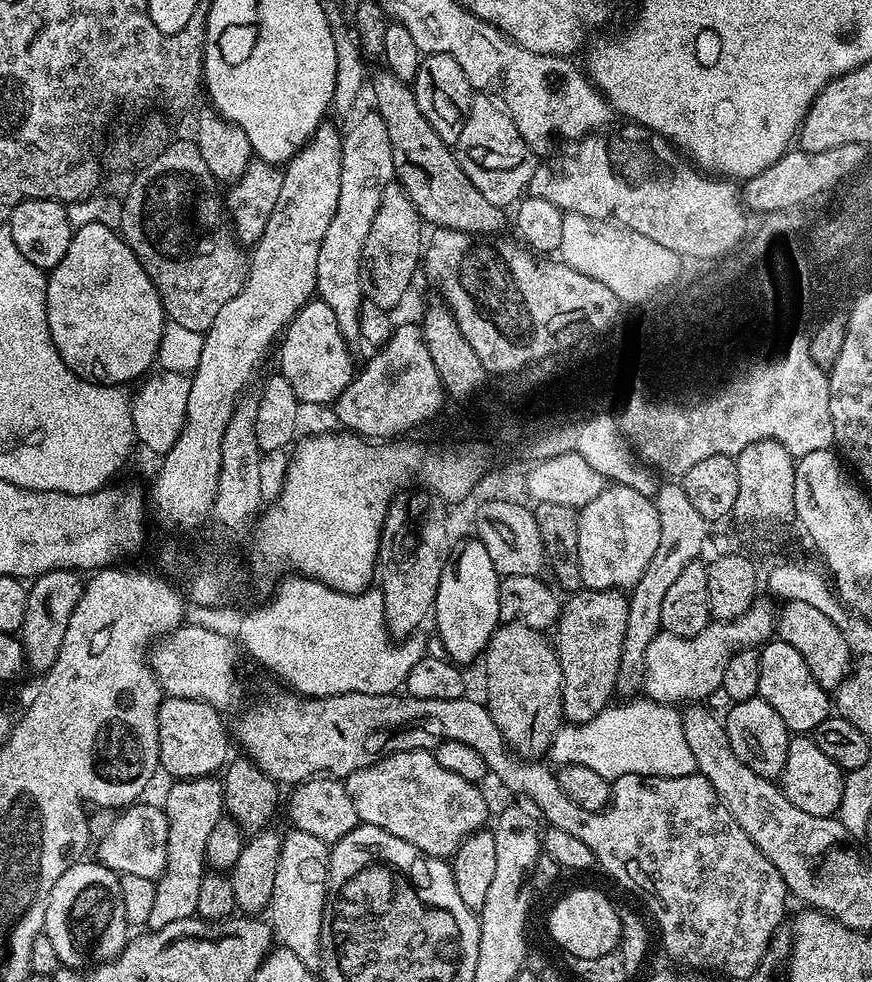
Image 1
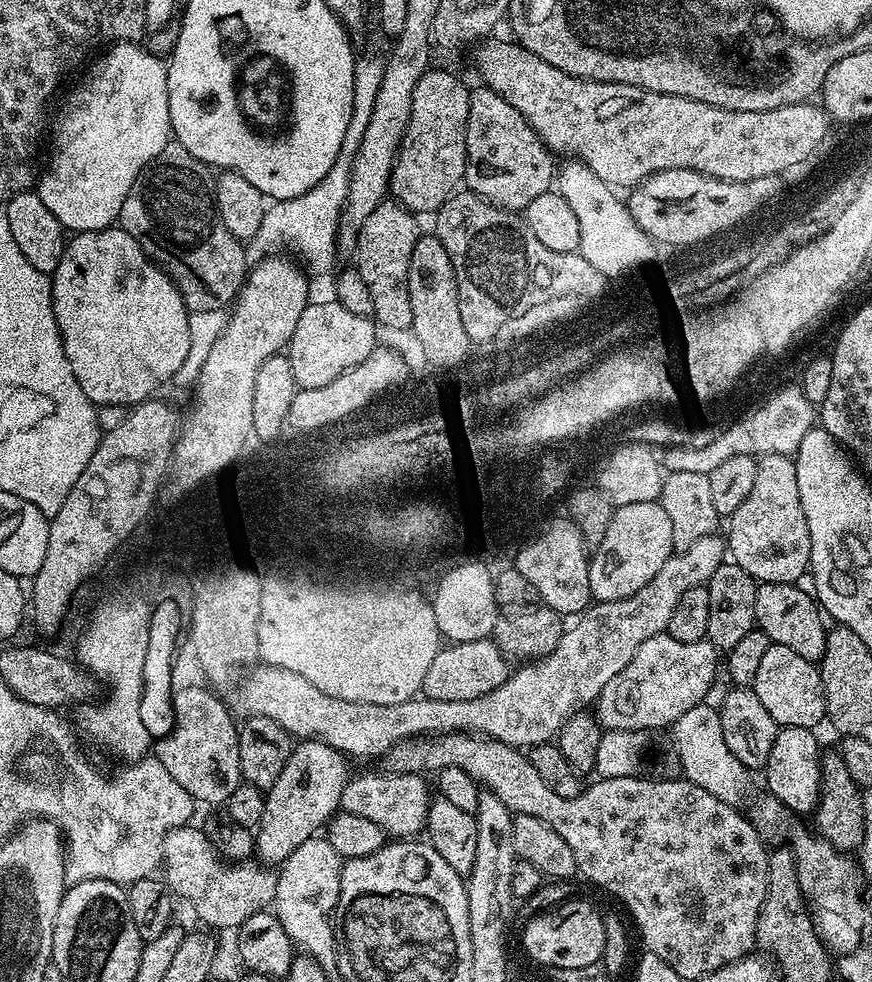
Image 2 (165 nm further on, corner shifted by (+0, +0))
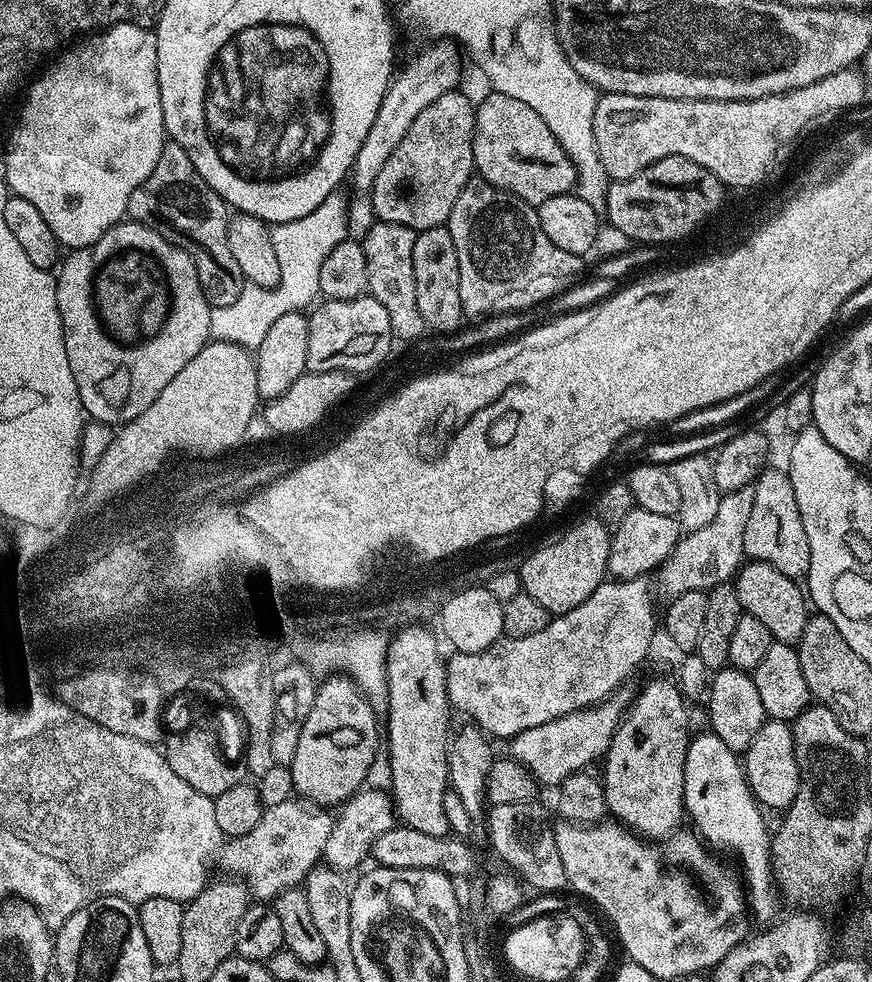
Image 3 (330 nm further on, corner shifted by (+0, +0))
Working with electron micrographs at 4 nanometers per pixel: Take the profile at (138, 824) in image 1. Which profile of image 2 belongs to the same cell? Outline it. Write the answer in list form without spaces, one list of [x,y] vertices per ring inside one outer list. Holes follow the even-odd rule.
[[[193,826],[175,828],[164,836],[162,876],[169,889],[196,907],[196,916],[209,929],[239,929],[246,918],[265,911],[276,899],[275,871],[251,859],[225,862],[208,843],[207,835]],[[224,863],[224,864],[223,864]],[[268,871],[268,872],[267,872]],[[164,872],[164,873],[163,873]],[[180,895],[180,896],[179,896]],[[212,927],[212,928],[211,928]]]

